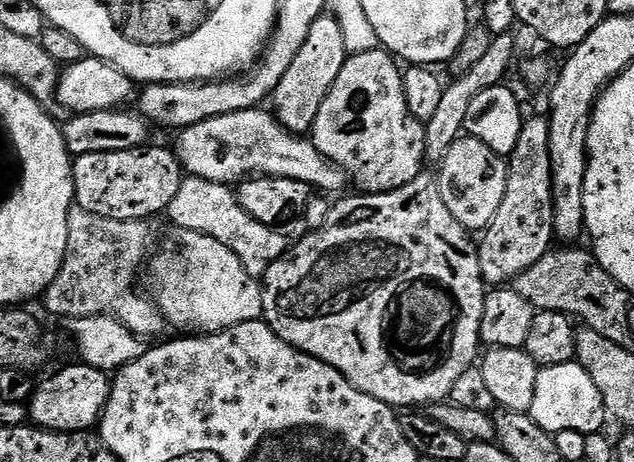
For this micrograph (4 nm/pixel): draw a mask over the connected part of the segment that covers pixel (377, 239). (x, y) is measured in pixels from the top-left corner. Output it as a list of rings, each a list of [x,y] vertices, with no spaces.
[[[422,171],[422,172],[421,172],[421,174],[420,174],[420,175],[419,175],[419,177],[415,177],[415,181],[411,181],[411,182],[410,182],[410,183],[408,183],[408,184],[407,184],[407,185],[403,185],[403,186],[402,186],[402,187],[400,187],[400,188],[399,188],[399,189],[395,189],[395,190],[394,190],[394,191],[384,191],[384,192],[383,192],[383,193],[379,193],[379,194],[378,194],[378,195],[367,195],[367,194],[364,194],[364,193],[352,193],[352,194],[353,194],[353,195],[349,195],[349,194],[346,194],[346,195],[345,195],[345,196],[344,196],[344,197],[341,197],[341,198],[345,198],[345,197],[346,197],[346,199],[341,199],[341,200],[339,200],[339,201],[338,201],[338,203],[336,203],[336,202],[334,202],[334,203],[333,203],[333,204],[332,204],[332,206],[330,206],[330,208],[329,208],[329,212],[328,212],[328,213],[327,213],[327,221],[323,221],[323,225],[322,225],[322,226],[321,226],[321,227],[320,227],[320,228],[319,228],[319,229],[315,229],[315,230],[314,230],[314,231],[309,231],[309,232],[308,232],[308,233],[305,233],[305,236],[303,236],[303,237],[302,237],[302,239],[301,239],[301,240],[299,240],[299,241],[298,241],[298,243],[297,243],[297,240],[296,240],[296,242],[294,242],[294,243],[293,243],[293,244],[292,244],[292,246],[290,246],[290,248],[289,248],[289,250],[288,250],[288,251],[284,251],[284,253],[282,253],[282,255],[281,255],[281,256],[279,256],[279,257],[278,257],[278,259],[276,259],[276,261],[275,261],[275,262],[274,262],[274,263],[272,263],[272,264],[271,264],[271,266],[270,266],[270,267],[268,267],[268,269],[267,269],[267,270],[266,270],[266,271],[265,271],[265,273],[264,273],[264,276],[263,276],[263,282],[262,282],[262,283],[261,283],[261,300],[262,300],[262,301],[263,301],[263,309],[262,309],[262,310],[261,310],[261,313],[262,313],[262,316],[263,316],[263,319],[264,319],[264,322],[266,322],[266,323],[268,323],[268,325],[269,325],[269,328],[270,328],[270,329],[271,329],[271,330],[272,330],[272,331],[273,331],[273,332],[275,332],[275,333],[276,333],[276,334],[277,334],[277,336],[278,336],[278,337],[279,337],[279,338],[281,338],[281,339],[282,339],[282,340],[283,340],[283,342],[285,342],[285,343],[290,343],[290,345],[292,345],[292,347],[293,347],[293,348],[295,348],[295,350],[297,350],[297,351],[302,351],[302,352],[303,352],[303,353],[307,353],[307,354],[308,354],[308,355],[314,355],[314,356],[315,356],[315,357],[316,357],[316,359],[318,359],[318,360],[319,360],[319,361],[323,361],[323,362],[324,362],[324,363],[326,363],[326,364],[327,364],[327,365],[331,365],[331,366],[332,366],[332,367],[333,367],[333,368],[335,368],[335,370],[337,370],[337,371],[338,371],[338,373],[340,373],[340,374],[341,374],[341,375],[342,375],[342,377],[343,377],[343,378],[344,378],[344,379],[345,379],[345,380],[346,380],[346,381],[347,381],[347,382],[348,382],[348,383],[350,383],[350,384],[351,384],[351,385],[355,385],[355,389],[359,389],[359,390],[360,390],[360,391],[362,391],[362,392],[363,392],[363,393],[367,393],[367,394],[368,394],[368,395],[370,395],[370,396],[371,396],[371,397],[375,397],[375,398],[376,398],[376,399],[378,399],[378,400],[379,400],[379,401],[383,401],[383,402],[384,402],[384,403],[385,403],[385,404],[386,404],[386,405],[387,405],[387,406],[388,406],[388,407],[392,407],[392,408],[394,408],[394,409],[425,409],[425,408],[428,408],[428,407],[429,407],[429,406],[430,406],[430,405],[432,405],[432,404],[434,404],[434,403],[444,403],[444,402],[446,402],[446,400],[448,400],[448,397],[449,397],[449,394],[450,394],[450,393],[451,393],[451,385],[455,385],[455,381],[456,381],[456,379],[458,379],[458,377],[459,377],[459,376],[461,376],[461,374],[463,374],[463,373],[464,373],[464,371],[466,371],[466,369],[467,369],[467,368],[468,368],[468,367],[472,367],[472,366],[474,366],[474,364],[476,364],[476,363],[477,363],[477,362],[478,362],[478,359],[479,359],[479,350],[478,350],[478,351],[477,351],[477,347],[478,347],[478,348],[480,348],[480,347],[481,347],[481,346],[482,346],[482,342],[481,342],[481,318],[482,318],[482,317],[483,317],[483,305],[484,305],[484,304],[485,304],[485,297],[486,297],[486,294],[487,294],[487,284],[486,284],[486,281],[485,281],[485,279],[484,279],[484,278],[483,278],[483,277],[482,277],[482,276],[481,276],[481,270],[480,270],[480,269],[479,269],[479,257],[478,257],[478,256],[477,256],[477,243],[476,243],[476,242],[474,242],[474,240],[472,240],[472,241],[471,241],[471,240],[469,240],[469,238],[471,238],[471,235],[470,235],[470,232],[469,232],[469,231],[468,231],[468,230],[467,230],[467,228],[466,228],[466,227],[465,227],[465,226],[463,226],[463,224],[461,224],[461,223],[460,223],[460,222],[459,222],[459,221],[455,221],[455,217],[451,217],[451,213],[450,213],[450,212],[449,212],[449,210],[448,210],[448,209],[447,209],[447,205],[443,205],[443,197],[442,197],[442,196],[441,196],[441,184],[440,184],[440,182],[438,182],[438,180],[437,180],[437,179],[436,179],[436,178],[435,178],[435,177],[434,177],[434,174],[433,174],[433,177],[432,177],[432,175],[431,175],[431,174],[429,174],[429,171]]]

